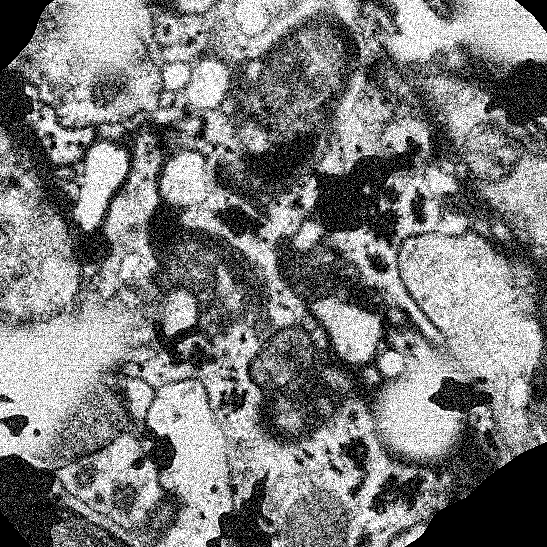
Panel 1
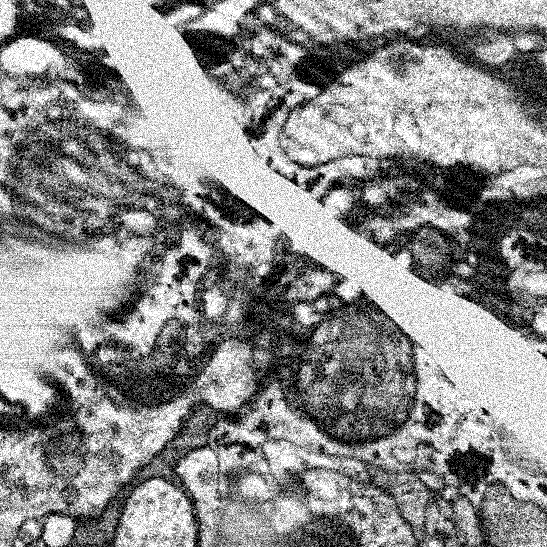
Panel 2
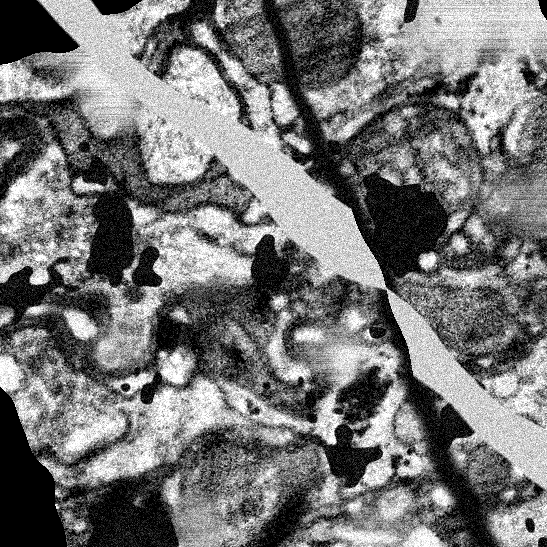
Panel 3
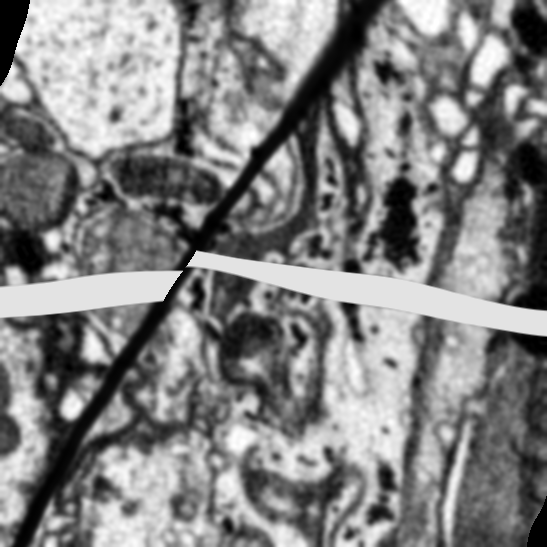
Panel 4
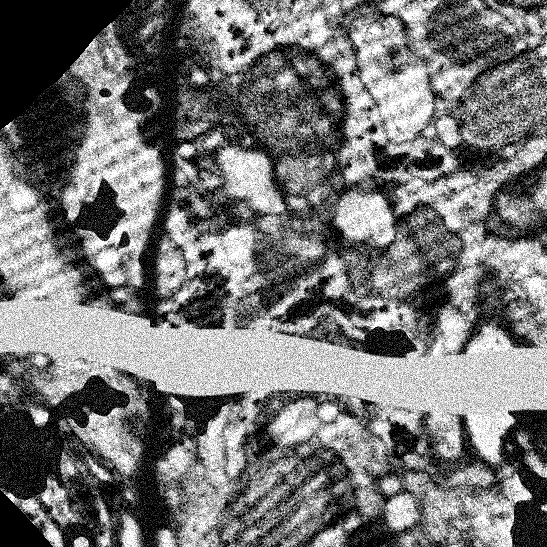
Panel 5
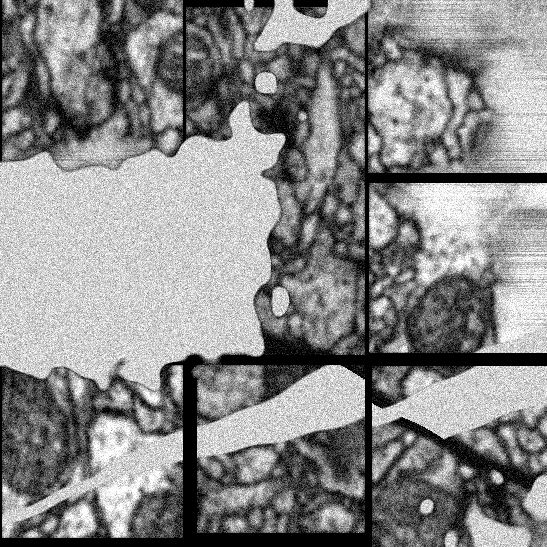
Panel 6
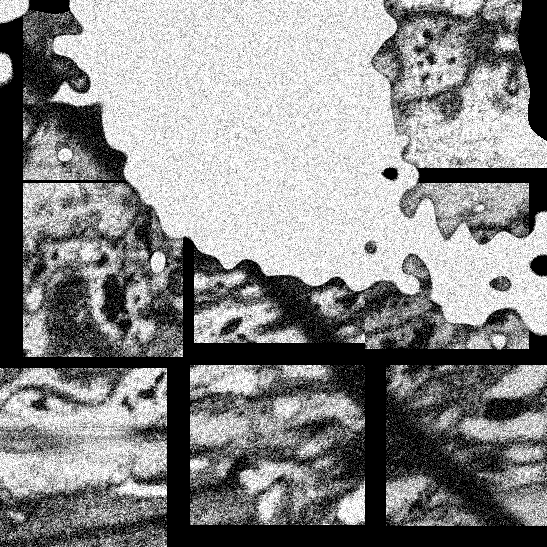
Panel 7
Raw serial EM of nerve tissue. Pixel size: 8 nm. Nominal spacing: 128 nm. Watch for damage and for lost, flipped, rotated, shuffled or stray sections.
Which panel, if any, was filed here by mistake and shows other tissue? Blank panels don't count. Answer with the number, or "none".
6

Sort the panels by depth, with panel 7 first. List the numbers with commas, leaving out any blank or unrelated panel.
7, 4, 1, 5, 2, 3

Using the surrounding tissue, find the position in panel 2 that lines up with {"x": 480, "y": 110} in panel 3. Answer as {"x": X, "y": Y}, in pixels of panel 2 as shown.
{"x": 434, "y": 414}

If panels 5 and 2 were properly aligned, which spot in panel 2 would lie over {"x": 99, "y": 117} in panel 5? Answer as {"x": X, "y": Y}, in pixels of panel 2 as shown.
{"x": 495, "y": 136}

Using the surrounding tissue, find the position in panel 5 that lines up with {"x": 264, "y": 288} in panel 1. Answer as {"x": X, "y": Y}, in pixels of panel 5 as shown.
{"x": 329, "y": 232}

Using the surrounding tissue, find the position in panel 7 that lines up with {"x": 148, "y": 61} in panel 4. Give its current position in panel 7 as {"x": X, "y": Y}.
{"x": 392, "y": 68}

